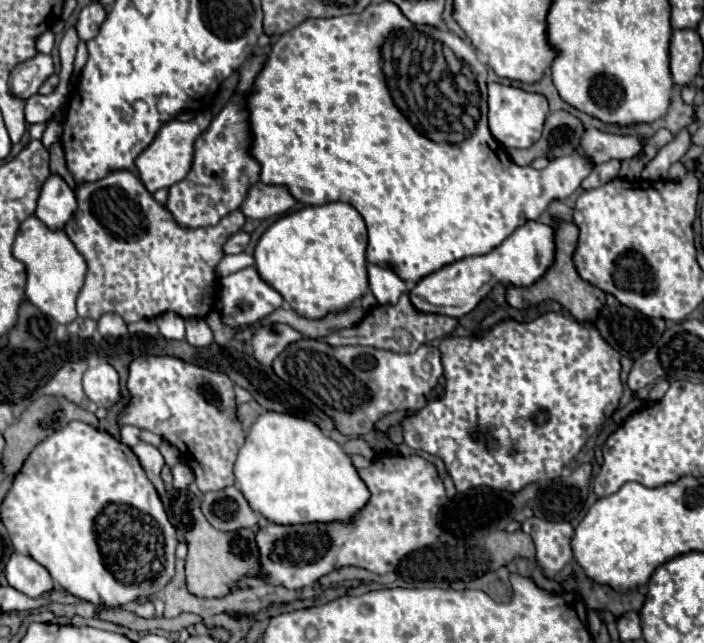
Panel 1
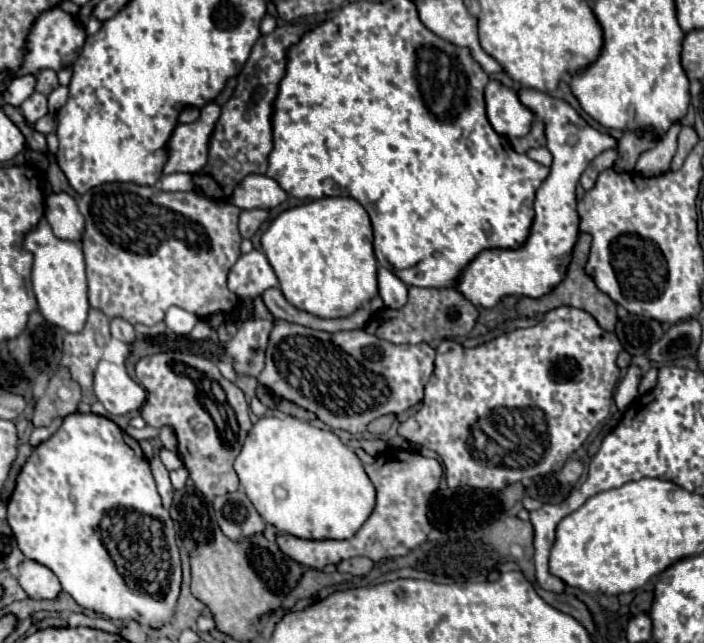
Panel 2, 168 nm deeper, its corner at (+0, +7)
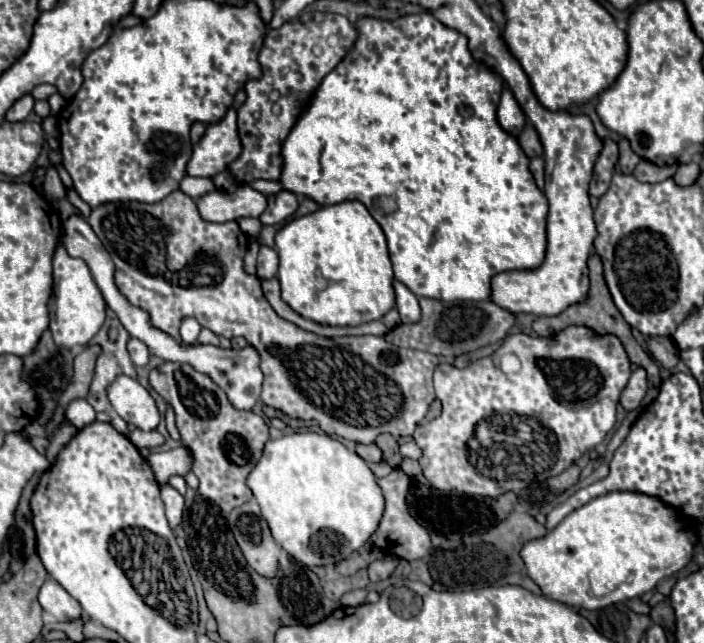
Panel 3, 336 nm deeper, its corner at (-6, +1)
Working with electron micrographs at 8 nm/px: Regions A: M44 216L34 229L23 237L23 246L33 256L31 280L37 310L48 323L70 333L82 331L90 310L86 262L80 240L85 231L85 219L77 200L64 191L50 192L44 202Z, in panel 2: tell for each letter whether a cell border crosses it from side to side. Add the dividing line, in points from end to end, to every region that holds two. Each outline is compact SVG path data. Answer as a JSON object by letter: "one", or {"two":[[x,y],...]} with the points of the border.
{"A":{"two":[[44,215],[49,227],[56,236],[78,242]]}}

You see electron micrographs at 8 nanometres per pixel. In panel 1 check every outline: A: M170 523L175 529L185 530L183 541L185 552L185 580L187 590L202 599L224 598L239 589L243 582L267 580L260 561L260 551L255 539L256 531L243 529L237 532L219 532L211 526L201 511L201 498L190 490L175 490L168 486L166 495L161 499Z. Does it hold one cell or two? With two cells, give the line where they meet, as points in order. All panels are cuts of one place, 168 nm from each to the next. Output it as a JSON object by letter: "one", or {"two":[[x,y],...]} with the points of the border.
{"A":"one"}

